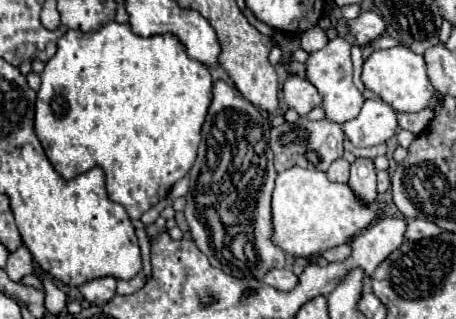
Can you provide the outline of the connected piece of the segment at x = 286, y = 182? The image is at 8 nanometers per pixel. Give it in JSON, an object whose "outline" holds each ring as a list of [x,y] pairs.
{"outline":[[[294,166],[276,176],[272,192],[272,242],[290,256],[310,258],[328,248],[346,244],[380,216],[380,202],[364,206],[348,184],[334,184],[320,170]]]}

